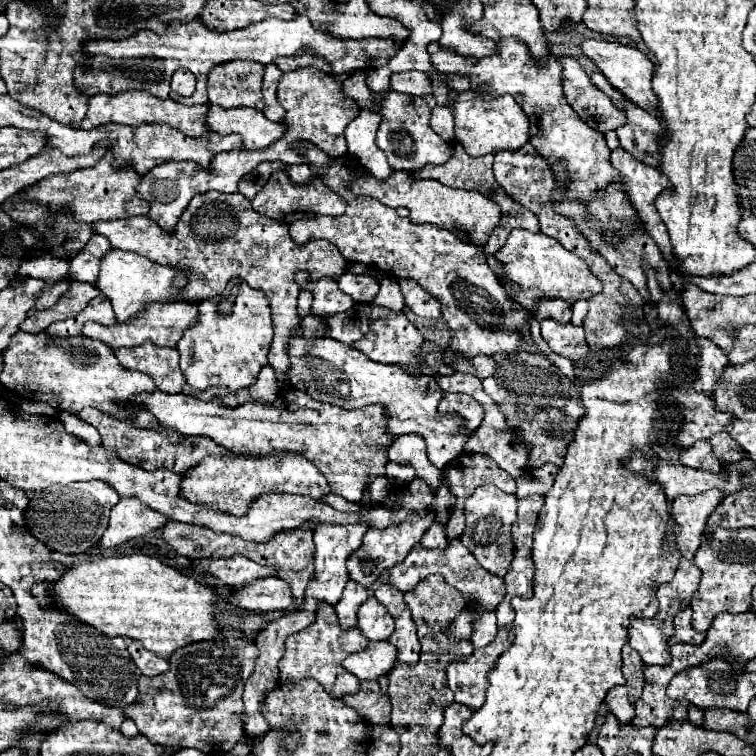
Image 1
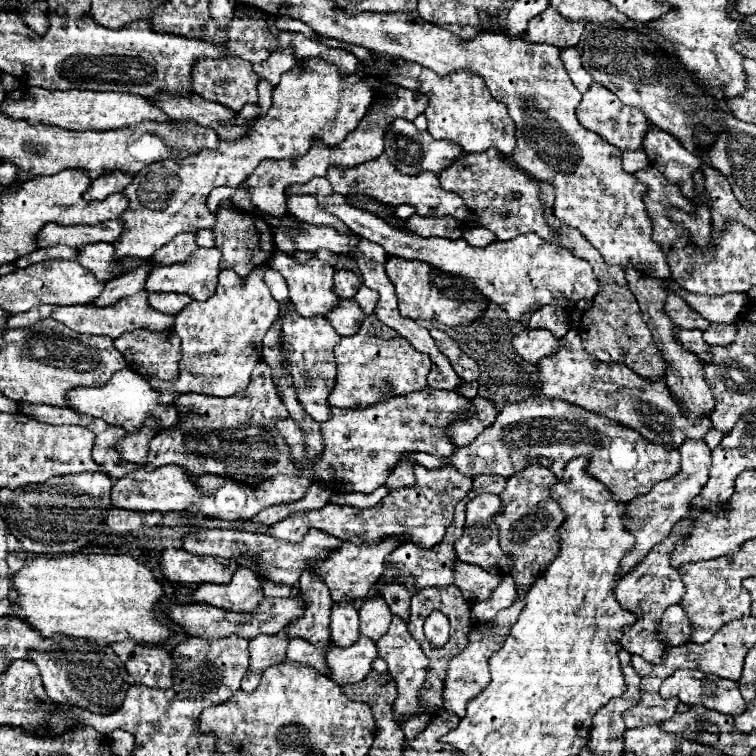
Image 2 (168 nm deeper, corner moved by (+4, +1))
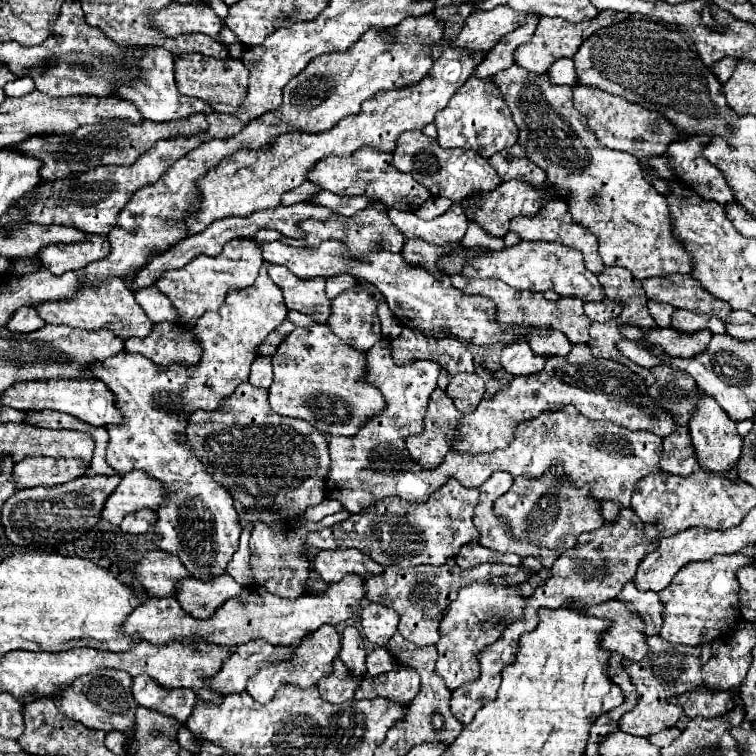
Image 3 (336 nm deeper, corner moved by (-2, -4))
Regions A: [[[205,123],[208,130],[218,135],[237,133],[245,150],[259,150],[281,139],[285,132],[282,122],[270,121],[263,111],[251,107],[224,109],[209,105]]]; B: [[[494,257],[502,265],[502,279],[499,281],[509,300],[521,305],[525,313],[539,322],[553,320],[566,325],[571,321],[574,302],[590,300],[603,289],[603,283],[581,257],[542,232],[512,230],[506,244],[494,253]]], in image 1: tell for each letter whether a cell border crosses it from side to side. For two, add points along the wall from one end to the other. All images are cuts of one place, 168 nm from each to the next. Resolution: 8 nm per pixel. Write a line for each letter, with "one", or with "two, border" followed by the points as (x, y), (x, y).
A: one
B: two, border (571, 304), (559, 298), (543, 299), (536, 306), (532, 317)

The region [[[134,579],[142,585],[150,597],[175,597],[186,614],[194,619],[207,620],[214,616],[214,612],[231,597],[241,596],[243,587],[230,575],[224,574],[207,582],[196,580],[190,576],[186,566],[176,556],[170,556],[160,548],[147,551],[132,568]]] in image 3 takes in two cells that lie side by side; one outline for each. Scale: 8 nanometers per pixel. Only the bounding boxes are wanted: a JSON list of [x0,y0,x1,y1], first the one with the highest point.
[[132,548,190,597],[175,574,243,620]]

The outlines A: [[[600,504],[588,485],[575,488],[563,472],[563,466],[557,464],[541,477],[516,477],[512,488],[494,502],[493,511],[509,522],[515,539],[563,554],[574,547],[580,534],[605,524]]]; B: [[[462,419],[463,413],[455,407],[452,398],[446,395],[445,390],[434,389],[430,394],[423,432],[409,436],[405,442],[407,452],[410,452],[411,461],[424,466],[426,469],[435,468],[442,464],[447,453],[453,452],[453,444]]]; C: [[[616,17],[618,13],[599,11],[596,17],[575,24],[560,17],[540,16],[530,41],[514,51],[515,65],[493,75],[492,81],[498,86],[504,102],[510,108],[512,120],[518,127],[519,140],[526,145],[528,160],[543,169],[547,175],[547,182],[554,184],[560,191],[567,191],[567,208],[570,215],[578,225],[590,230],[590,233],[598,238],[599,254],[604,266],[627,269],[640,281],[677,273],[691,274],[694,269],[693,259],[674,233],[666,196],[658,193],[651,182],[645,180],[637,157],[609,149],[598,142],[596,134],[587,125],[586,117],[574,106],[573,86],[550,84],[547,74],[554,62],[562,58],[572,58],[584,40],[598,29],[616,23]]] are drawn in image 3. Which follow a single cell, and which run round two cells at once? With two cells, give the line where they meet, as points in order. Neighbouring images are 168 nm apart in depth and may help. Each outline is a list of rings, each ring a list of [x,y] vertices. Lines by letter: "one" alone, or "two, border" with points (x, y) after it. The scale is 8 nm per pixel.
A: one
B: one
C: two, border (515, 65), (518, 64), (531, 72), (546, 73)

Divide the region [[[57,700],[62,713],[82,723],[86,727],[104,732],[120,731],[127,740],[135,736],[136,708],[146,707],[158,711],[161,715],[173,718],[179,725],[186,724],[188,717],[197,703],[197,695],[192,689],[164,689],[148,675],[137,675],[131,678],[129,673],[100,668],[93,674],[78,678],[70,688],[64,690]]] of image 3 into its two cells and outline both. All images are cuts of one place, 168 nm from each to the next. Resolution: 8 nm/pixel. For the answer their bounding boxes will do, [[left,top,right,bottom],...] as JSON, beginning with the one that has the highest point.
[[57,668,136,740],[131,674,198,726]]

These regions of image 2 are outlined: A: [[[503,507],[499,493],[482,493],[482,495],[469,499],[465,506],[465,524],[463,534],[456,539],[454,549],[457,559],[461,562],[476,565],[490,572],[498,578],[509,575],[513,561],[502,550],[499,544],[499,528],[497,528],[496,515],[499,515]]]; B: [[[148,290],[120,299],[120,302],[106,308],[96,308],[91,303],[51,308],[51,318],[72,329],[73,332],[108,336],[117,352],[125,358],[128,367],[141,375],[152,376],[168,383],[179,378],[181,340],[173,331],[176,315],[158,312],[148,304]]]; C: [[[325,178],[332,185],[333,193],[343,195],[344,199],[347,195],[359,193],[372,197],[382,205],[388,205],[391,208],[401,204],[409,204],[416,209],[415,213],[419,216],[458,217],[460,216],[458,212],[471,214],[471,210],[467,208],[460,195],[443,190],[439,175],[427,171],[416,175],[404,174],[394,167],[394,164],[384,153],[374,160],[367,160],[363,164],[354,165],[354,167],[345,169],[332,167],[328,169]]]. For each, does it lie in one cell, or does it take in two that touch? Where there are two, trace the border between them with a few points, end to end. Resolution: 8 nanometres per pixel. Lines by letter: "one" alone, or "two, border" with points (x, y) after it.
A: one
B: two, border (172, 330), (152, 331), (150, 329), (134, 328), (112, 340)
C: one

